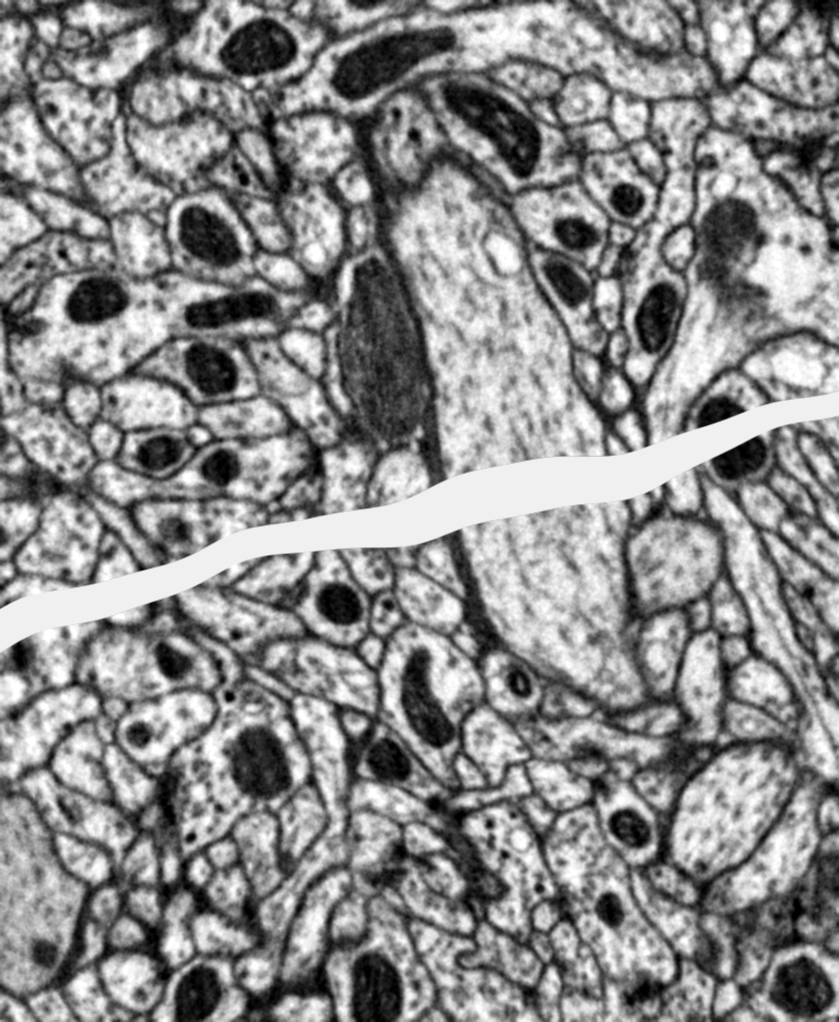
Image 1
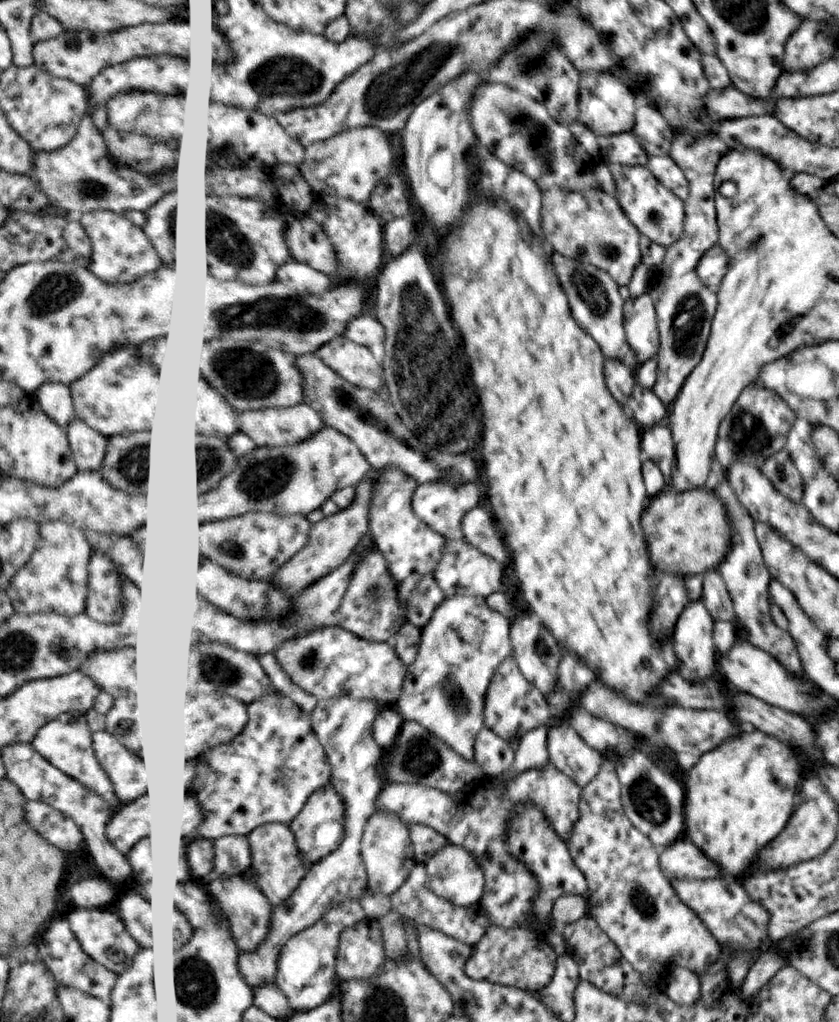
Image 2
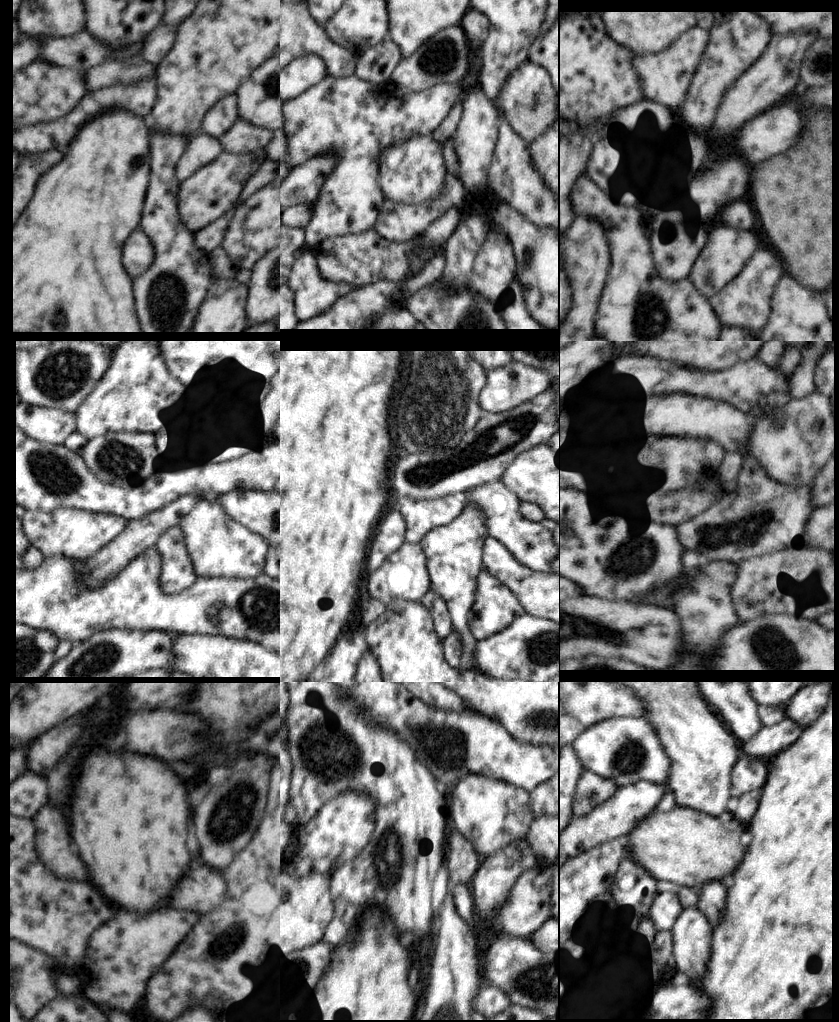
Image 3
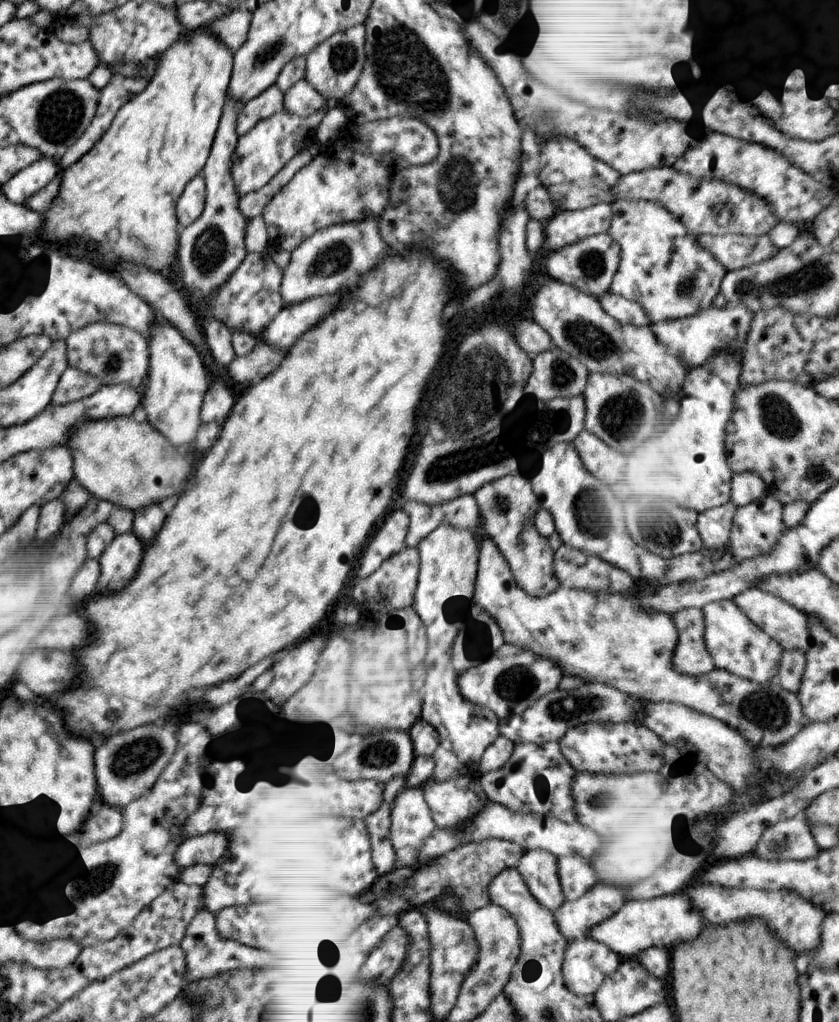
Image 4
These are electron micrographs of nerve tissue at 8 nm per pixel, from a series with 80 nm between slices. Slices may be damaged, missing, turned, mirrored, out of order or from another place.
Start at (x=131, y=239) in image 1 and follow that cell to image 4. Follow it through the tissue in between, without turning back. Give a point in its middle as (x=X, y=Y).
(x=688, y=466)

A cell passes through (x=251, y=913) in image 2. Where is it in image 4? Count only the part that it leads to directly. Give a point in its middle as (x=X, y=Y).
(x=497, y=929)

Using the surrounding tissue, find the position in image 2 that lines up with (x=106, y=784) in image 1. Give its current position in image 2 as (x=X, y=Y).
(x=88, y=765)

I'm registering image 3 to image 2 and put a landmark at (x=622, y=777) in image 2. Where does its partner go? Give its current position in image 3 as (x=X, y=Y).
(x=265, y=789)

